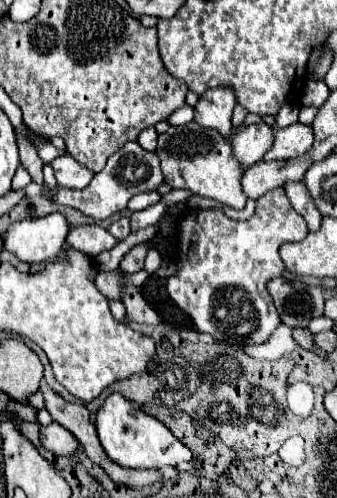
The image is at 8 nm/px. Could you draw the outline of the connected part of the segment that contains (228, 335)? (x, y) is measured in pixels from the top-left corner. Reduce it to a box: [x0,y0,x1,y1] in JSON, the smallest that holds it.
[169,188,309,344]

